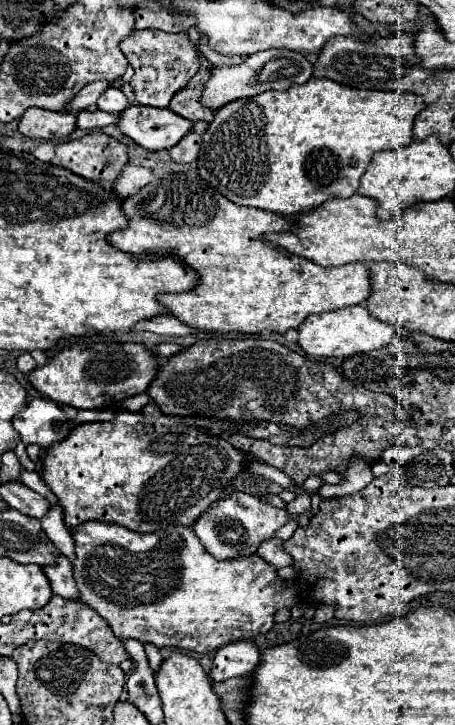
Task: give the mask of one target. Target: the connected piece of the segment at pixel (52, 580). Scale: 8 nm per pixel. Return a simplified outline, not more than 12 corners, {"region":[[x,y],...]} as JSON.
{"region":[[59,554],[59,564],[43,568],[53,594],[79,600],[73,566]]}

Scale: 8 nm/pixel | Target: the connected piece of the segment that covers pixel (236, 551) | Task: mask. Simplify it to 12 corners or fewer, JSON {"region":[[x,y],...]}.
{"region":[[235,492],[191,526],[217,560],[251,556],[287,510]]}

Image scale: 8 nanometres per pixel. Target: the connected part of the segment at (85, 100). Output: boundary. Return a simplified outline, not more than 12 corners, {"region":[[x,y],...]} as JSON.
{"region":[[107,80],[87,84],[83,92],[67,106],[71,110],[83,110],[93,106],[101,92],[111,86]]}

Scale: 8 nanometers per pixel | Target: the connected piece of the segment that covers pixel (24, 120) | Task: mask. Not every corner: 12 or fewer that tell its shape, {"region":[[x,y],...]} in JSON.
{"region":[[29,108],[19,132],[59,142],[75,126],[75,114]]}

